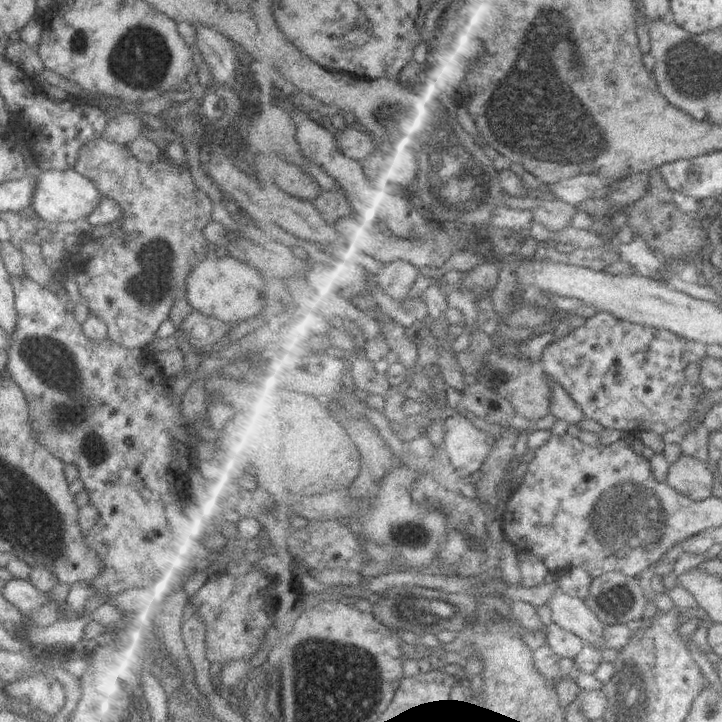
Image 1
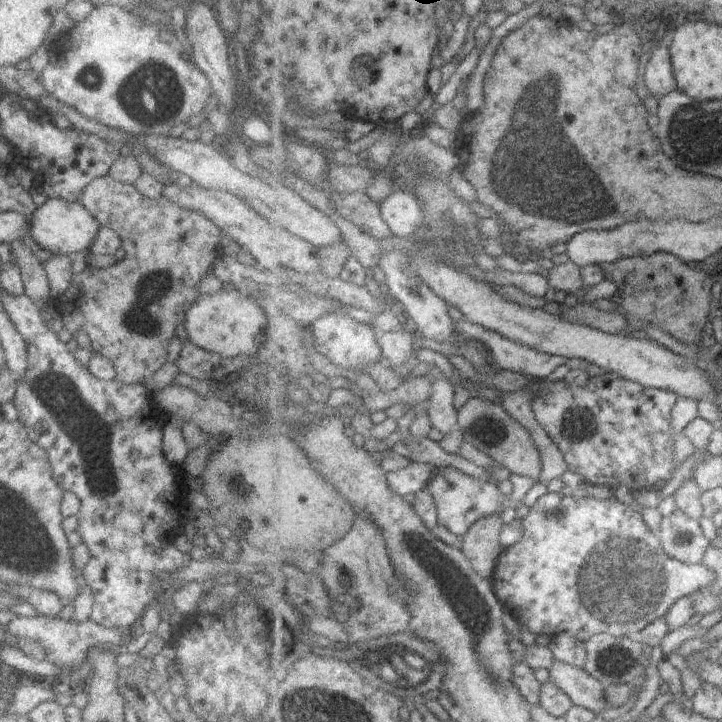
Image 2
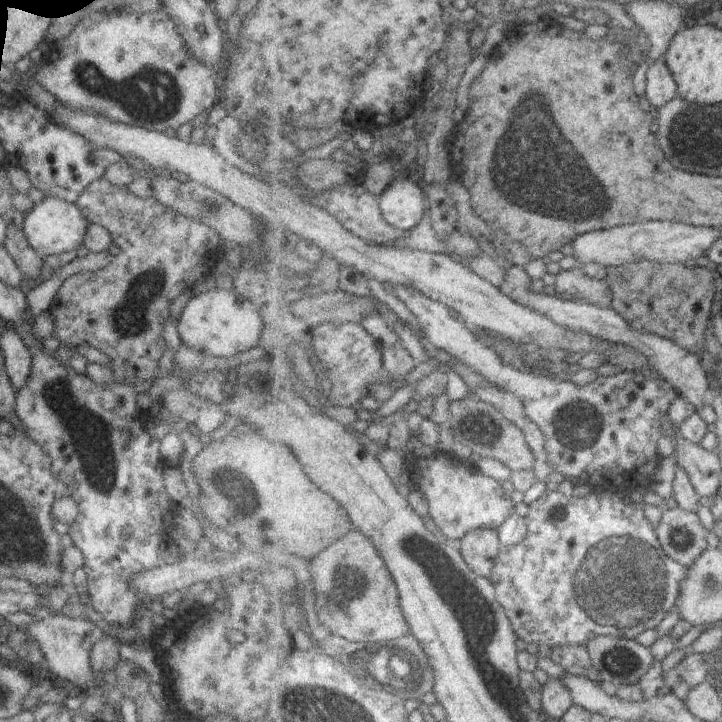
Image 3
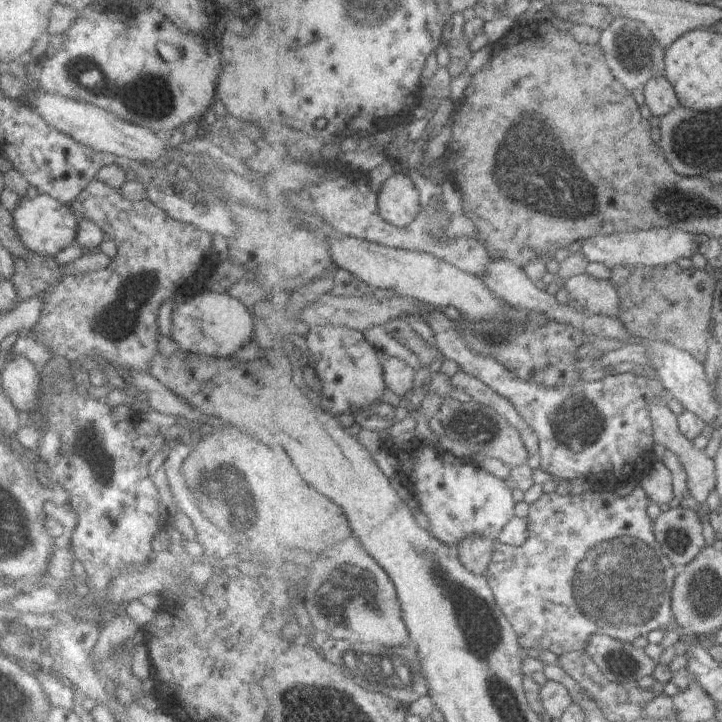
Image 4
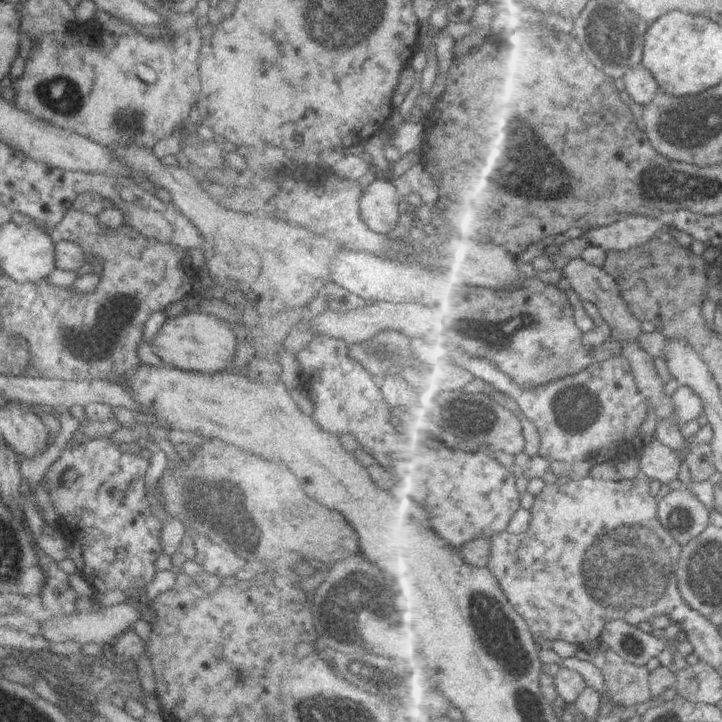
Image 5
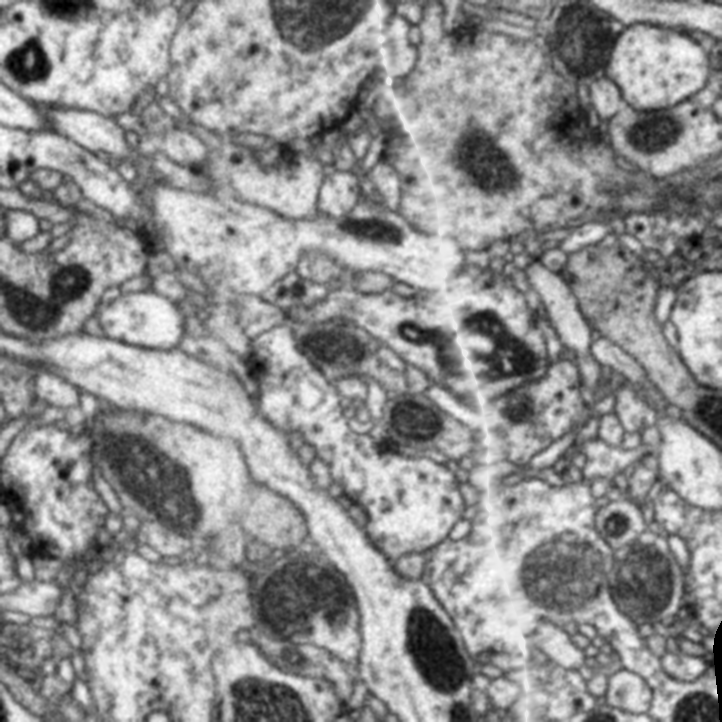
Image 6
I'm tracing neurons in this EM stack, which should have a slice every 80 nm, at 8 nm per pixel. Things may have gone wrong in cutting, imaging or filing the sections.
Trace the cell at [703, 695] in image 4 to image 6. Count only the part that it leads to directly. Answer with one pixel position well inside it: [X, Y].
[627, 691]

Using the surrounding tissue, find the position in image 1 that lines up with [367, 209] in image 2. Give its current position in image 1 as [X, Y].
[358, 170]

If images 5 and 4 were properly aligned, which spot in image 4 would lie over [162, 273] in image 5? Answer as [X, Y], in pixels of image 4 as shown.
[173, 253]

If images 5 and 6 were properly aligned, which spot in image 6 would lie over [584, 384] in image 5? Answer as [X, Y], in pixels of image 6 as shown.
[534, 385]

